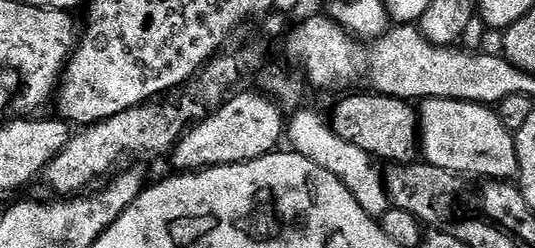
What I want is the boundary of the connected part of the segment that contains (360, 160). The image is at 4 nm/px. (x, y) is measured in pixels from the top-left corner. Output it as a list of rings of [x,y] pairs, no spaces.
[[[309,108],[296,111],[288,122],[288,142],[289,138],[294,145],[291,146],[293,153],[302,154],[308,160],[320,164],[320,168],[332,172],[332,176],[339,178],[344,188],[348,188],[348,192],[356,196],[356,204],[360,204],[364,212],[368,212],[373,218],[381,219],[382,214],[390,210],[386,183],[380,170],[374,167],[375,159],[360,148],[356,148],[356,144],[348,144],[348,140],[340,140],[340,136],[336,136],[336,132],[330,127],[325,113],[317,114]]]

